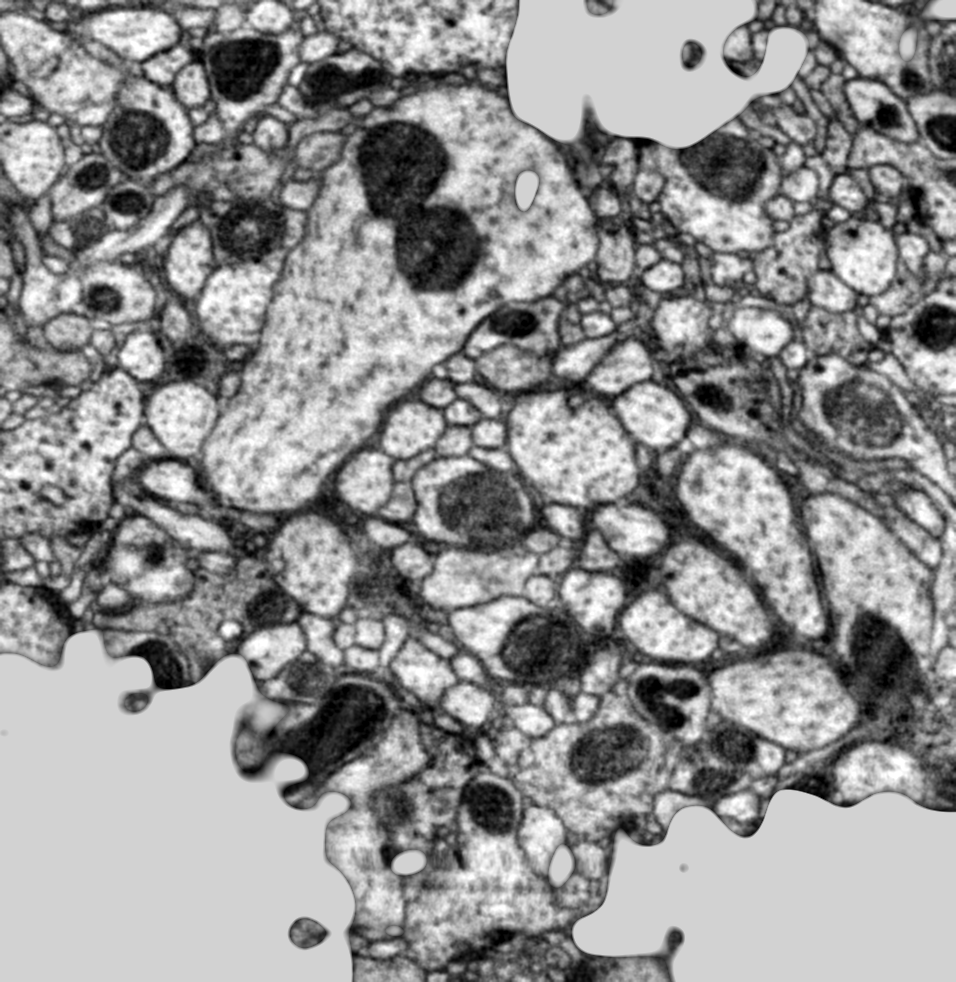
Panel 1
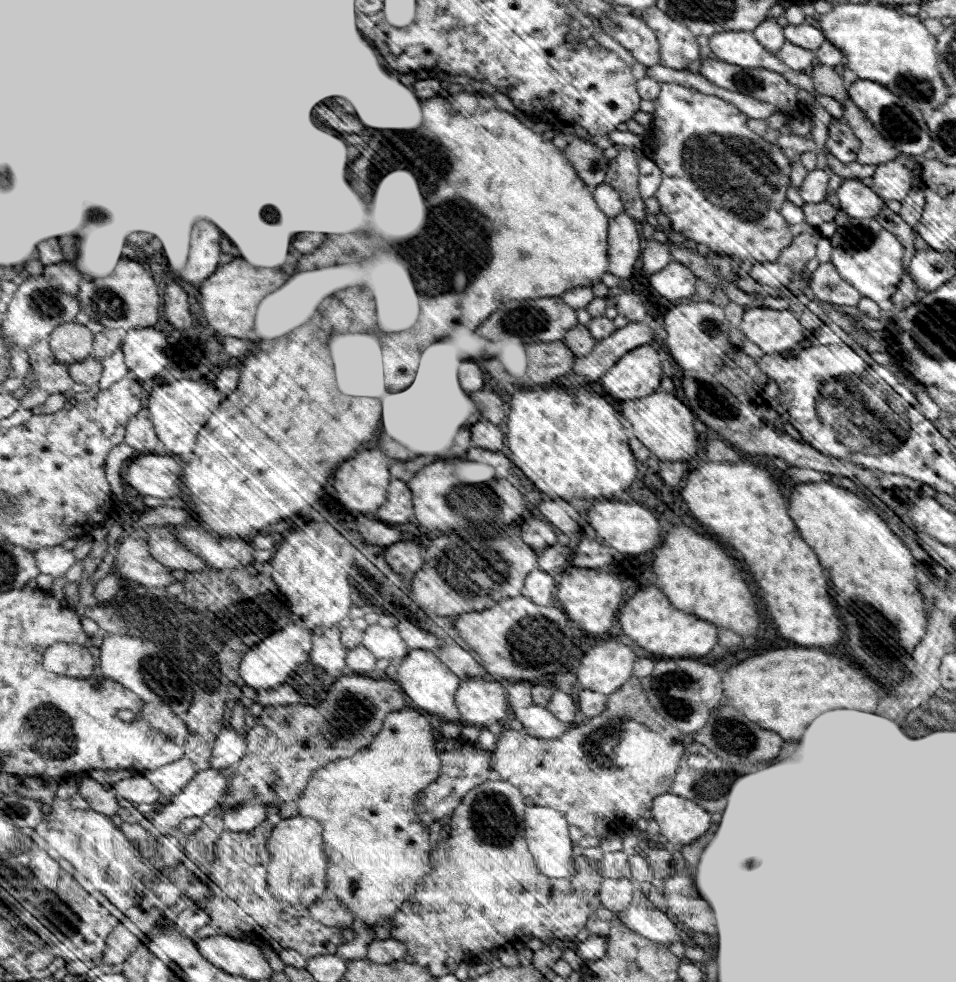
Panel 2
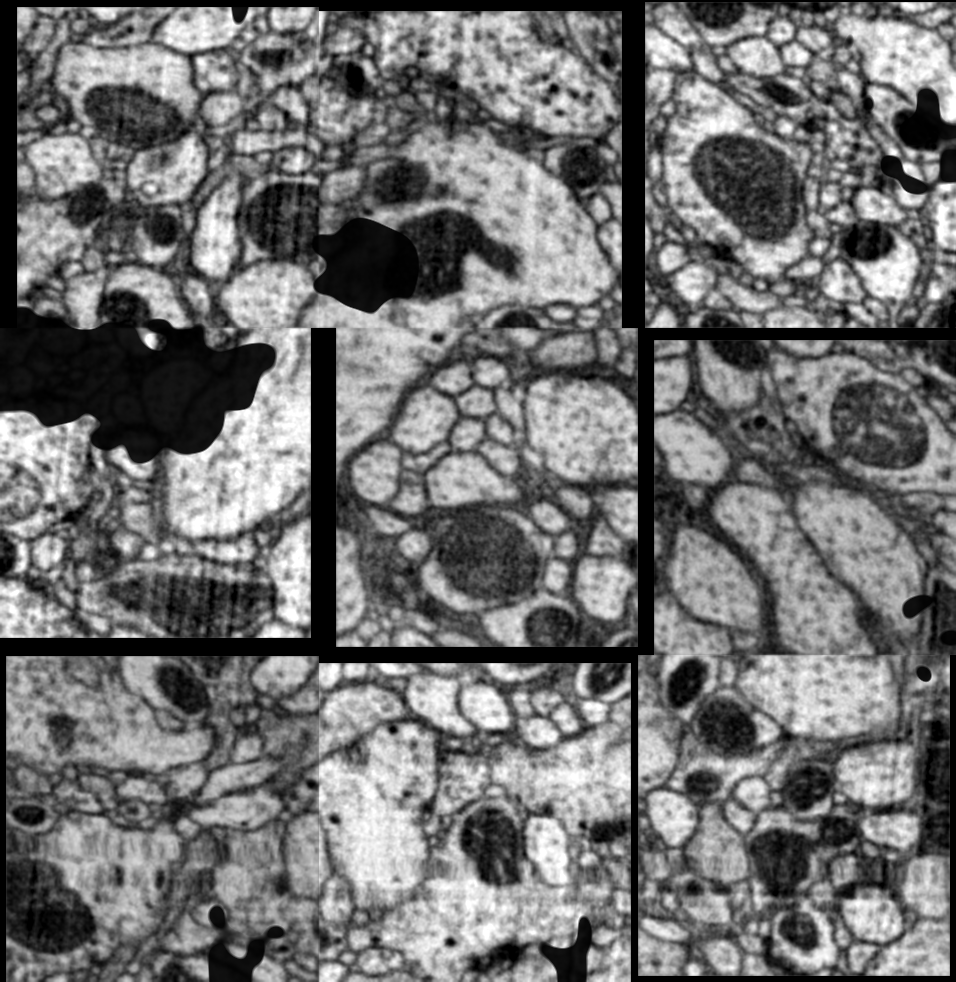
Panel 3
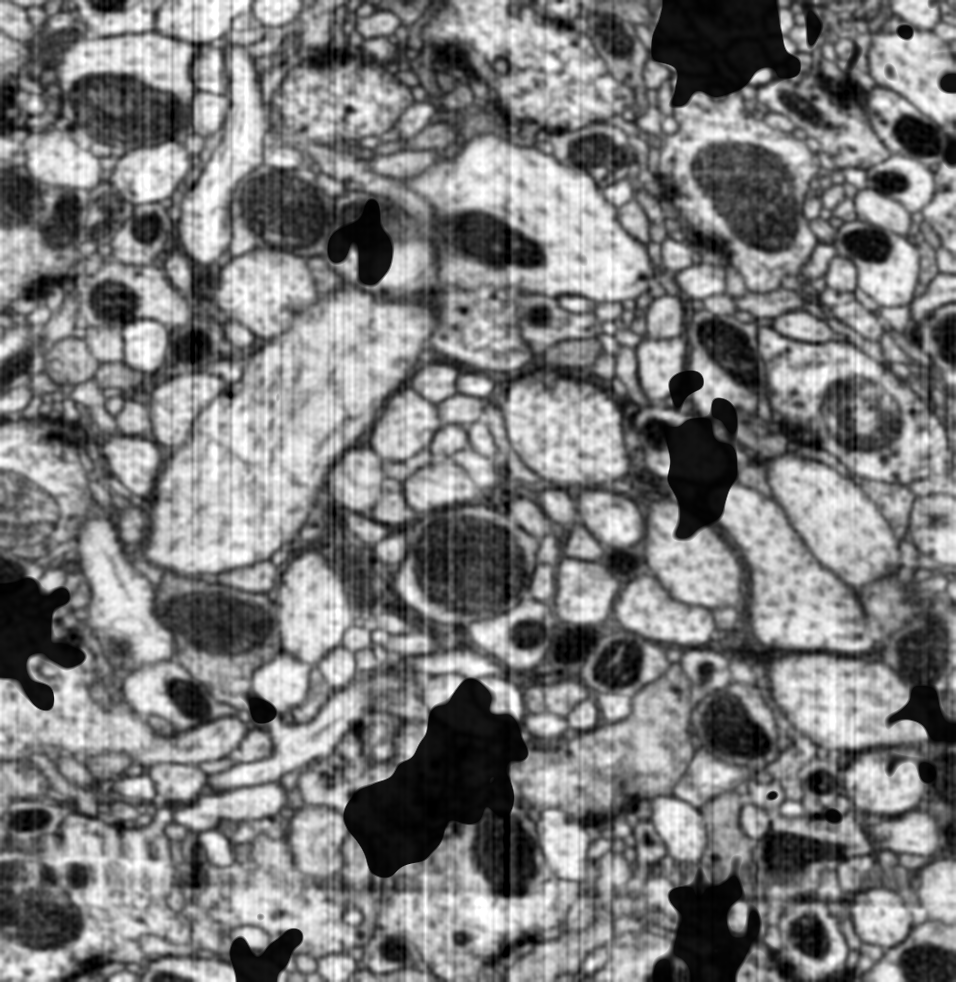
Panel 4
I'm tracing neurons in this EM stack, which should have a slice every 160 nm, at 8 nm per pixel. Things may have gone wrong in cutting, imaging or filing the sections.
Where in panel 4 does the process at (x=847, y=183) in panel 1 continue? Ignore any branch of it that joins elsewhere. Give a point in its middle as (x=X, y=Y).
(x=873, y=208)

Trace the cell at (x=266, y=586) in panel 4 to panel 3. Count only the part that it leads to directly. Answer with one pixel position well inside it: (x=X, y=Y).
(x=242, y=549)

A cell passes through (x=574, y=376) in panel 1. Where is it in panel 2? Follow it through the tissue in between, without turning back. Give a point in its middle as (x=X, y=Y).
(x=601, y=357)

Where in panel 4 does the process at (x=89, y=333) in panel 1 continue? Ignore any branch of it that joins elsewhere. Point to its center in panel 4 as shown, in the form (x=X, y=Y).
(x=71, y=362)

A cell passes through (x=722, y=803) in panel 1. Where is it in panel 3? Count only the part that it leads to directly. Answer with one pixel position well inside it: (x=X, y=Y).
(x=753, y=793)

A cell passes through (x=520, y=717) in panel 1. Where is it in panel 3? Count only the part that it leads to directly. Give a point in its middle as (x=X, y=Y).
(x=538, y=732)

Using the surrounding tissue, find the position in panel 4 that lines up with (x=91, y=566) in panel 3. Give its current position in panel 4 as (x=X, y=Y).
(x=99, y=584)

